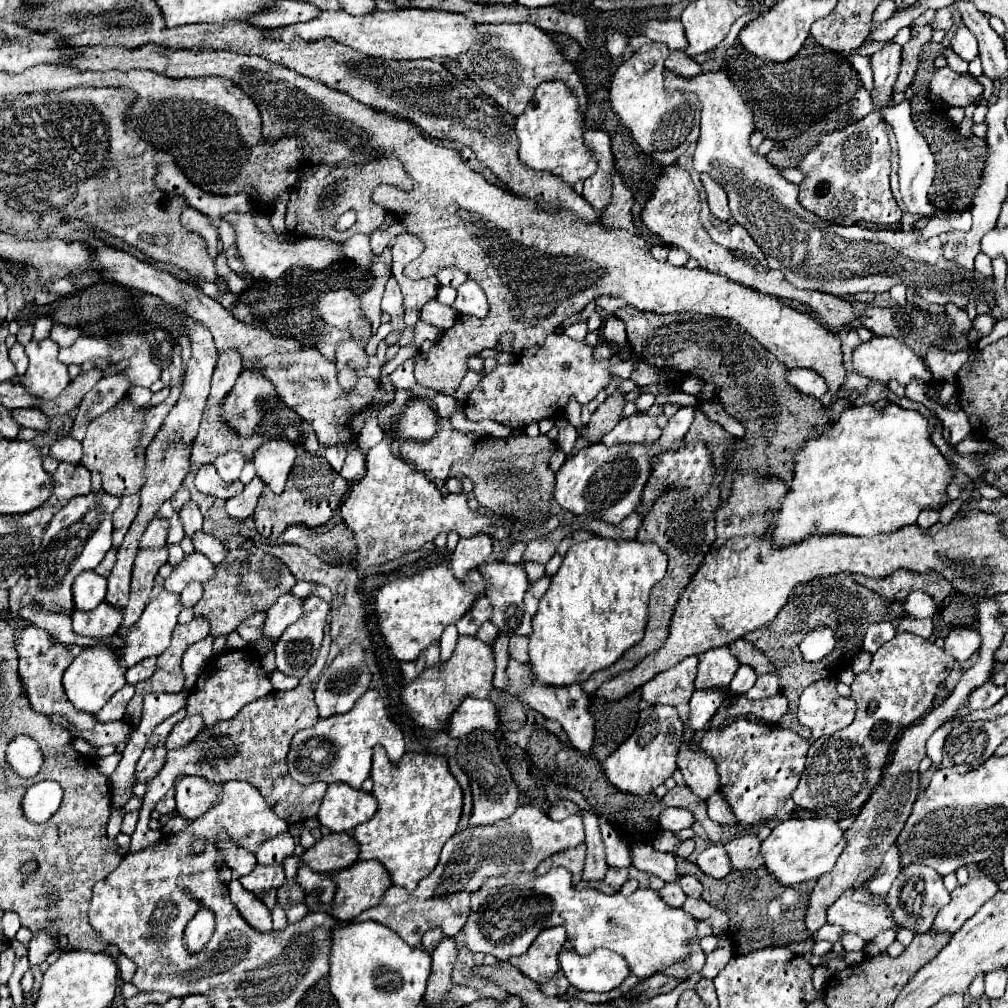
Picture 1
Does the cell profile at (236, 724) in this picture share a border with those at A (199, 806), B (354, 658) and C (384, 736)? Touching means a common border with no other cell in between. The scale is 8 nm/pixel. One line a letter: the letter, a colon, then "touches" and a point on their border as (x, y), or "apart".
A: touches (198, 776)
B: touches (315, 703)
C: touches (287, 764)

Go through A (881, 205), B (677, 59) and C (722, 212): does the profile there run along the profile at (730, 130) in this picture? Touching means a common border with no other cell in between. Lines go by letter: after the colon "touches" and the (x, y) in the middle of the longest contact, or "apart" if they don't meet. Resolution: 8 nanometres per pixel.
A: touches (835, 222)
B: touches (680, 75)
C: touches (720, 186)

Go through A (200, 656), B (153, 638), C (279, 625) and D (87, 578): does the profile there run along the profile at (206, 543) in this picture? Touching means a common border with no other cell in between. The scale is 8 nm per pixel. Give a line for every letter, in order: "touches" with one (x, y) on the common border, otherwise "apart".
A: apart
B: apart
C: apart
D: apart

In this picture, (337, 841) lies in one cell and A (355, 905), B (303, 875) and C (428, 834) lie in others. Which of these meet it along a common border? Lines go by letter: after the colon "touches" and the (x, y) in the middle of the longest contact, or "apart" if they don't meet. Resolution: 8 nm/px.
A: touches (343, 868)
B: touches (312, 870)
C: touches (356, 844)

